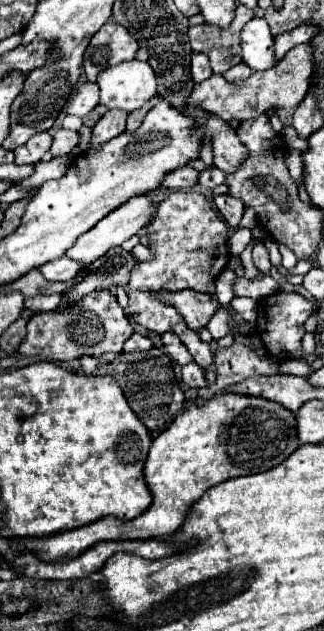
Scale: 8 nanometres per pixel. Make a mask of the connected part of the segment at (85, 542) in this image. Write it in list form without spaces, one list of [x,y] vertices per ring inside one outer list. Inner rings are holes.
[[[221,393],[205,405],[187,407],[175,417],[169,429],[153,439],[145,463],[145,481],[153,493],[153,503],[141,517],[131,521],[105,517],[91,525],[51,537],[19,539],[19,545],[25,545],[25,549],[33,551],[47,563],[59,563],[79,555],[99,541],[169,537],[181,529],[191,507],[207,489],[233,477],[269,471],[275,465],[281,465],[293,451],[299,449],[299,445],[293,411],[263,397]]]

